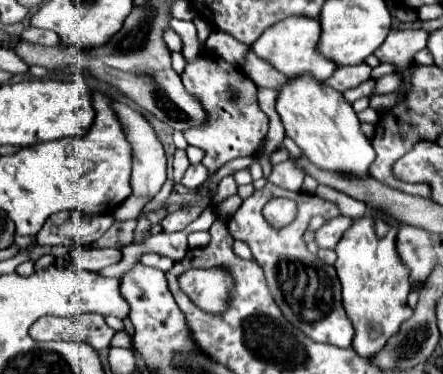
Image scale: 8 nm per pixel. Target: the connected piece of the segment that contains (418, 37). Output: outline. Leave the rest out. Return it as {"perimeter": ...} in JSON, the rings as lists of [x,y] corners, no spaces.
{"perimeter":[[[393,30],[374,55],[381,62],[389,62],[397,68],[397,72],[405,72],[411,62],[415,52],[423,50],[427,44],[427,34],[423,30]]]}

